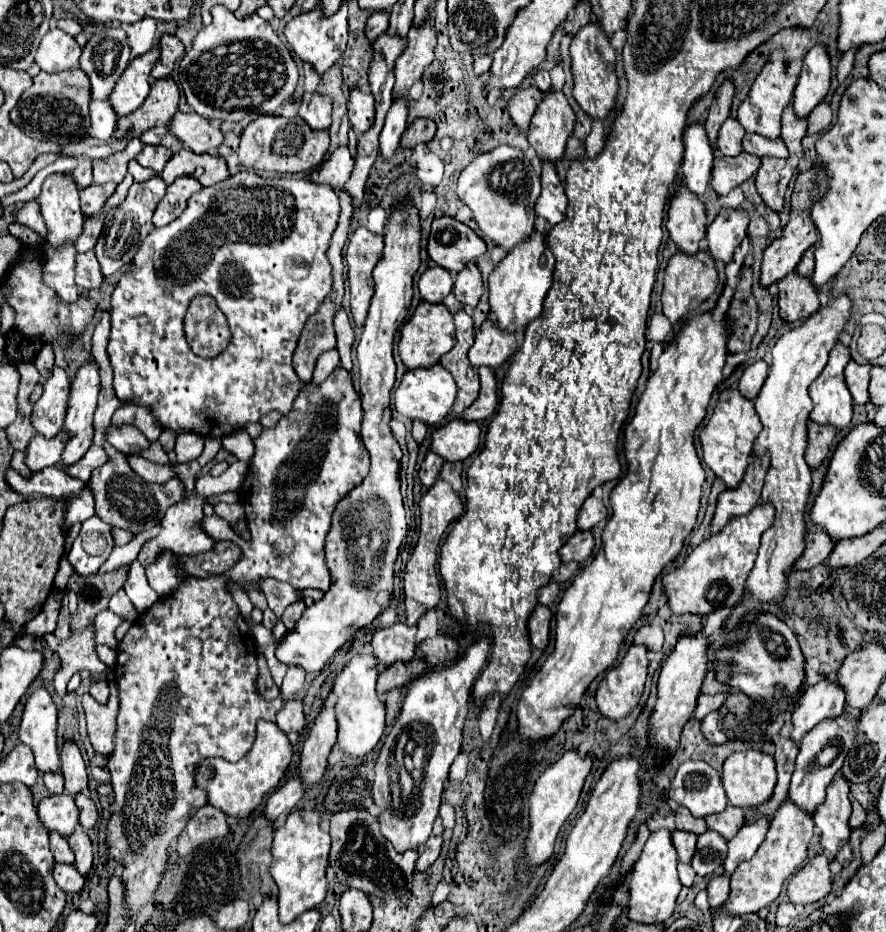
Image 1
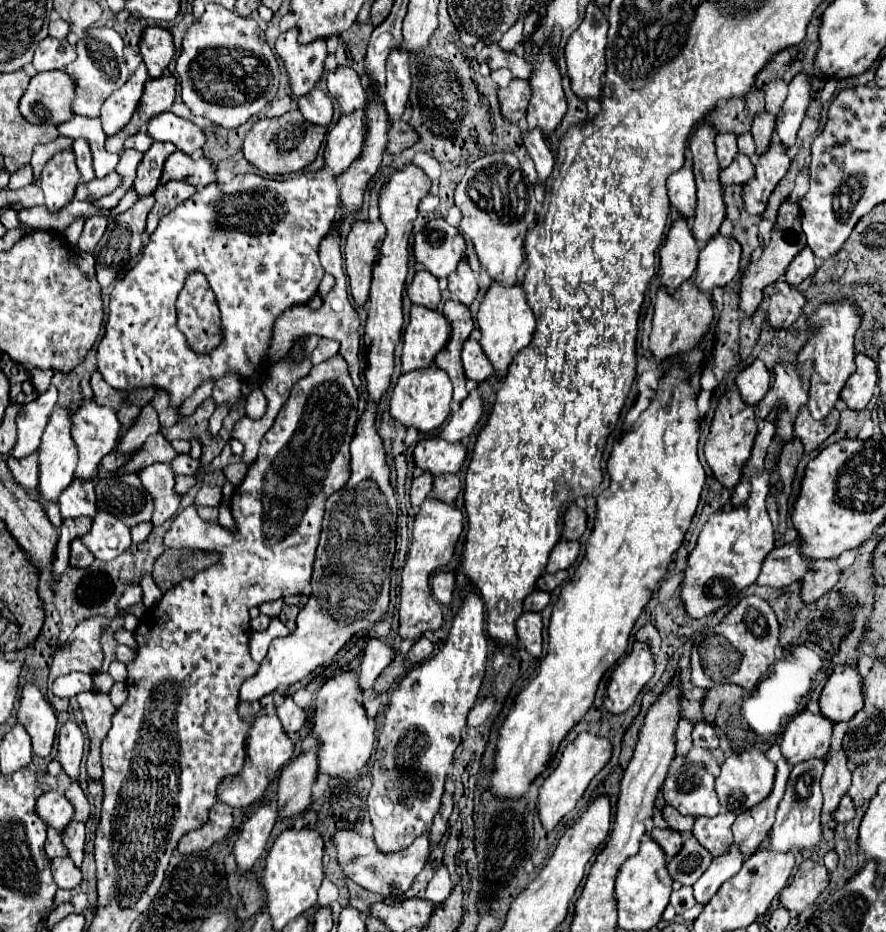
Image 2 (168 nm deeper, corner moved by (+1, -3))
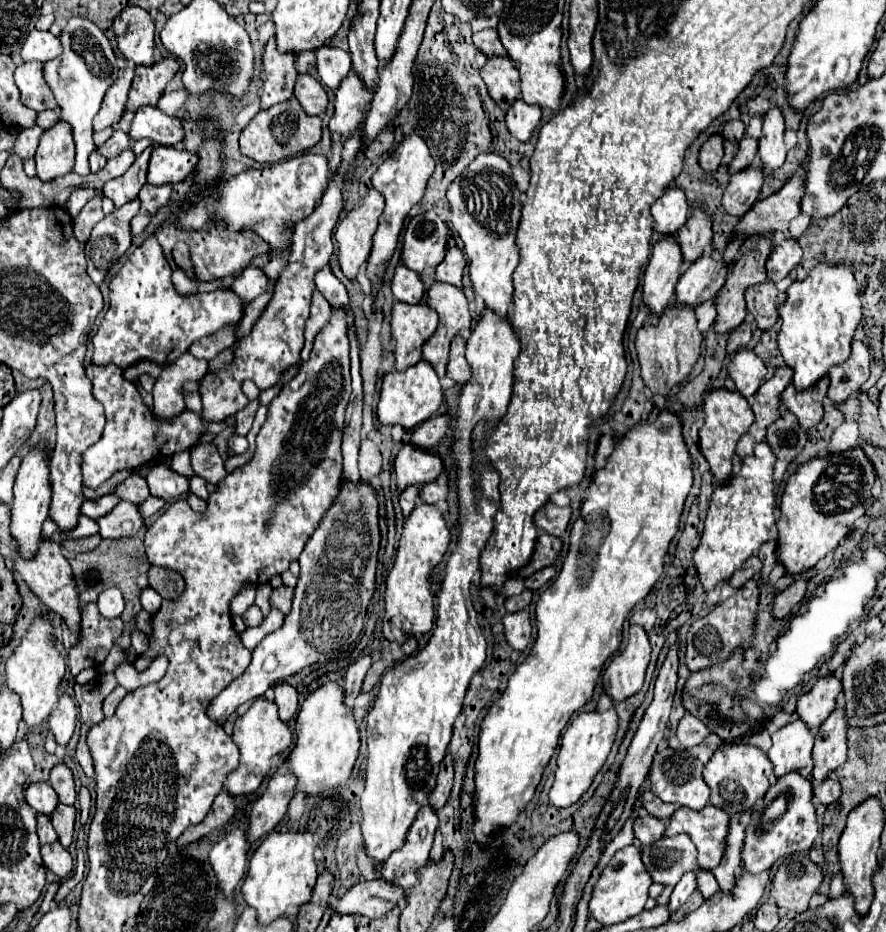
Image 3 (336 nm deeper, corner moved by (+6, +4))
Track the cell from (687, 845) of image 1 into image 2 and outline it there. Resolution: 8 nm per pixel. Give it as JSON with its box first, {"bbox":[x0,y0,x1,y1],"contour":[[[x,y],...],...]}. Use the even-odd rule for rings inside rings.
{"bbox":[653,829,683,859],"contour":[[[653,829],[653,839],[661,845],[661,849],[665,851],[665,855],[669,859],[673,855],[677,855],[677,851],[681,851],[683,835],[679,831],[673,831],[673,829]]]}

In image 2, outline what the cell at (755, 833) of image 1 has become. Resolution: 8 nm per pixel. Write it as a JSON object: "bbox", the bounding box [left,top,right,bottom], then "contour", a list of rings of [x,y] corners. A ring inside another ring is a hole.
{"bbox":[693,845,745,903],"contour":[[[731,845],[731,849],[725,855],[713,859],[709,869],[693,885],[693,895],[695,895],[697,903],[709,903],[709,899],[717,893],[717,889],[727,879],[737,875],[737,871],[741,869],[743,861],[745,859],[741,859],[741,855],[737,855],[737,847],[735,845]]]}

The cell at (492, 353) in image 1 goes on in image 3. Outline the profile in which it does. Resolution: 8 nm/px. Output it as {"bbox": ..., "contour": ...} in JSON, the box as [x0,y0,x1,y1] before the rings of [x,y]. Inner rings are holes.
{"bbox":[446,336,470,384],"contour":[[[454,336],[452,344],[450,344],[446,376],[458,384],[466,384],[470,380],[470,370],[468,370],[468,362],[464,358],[464,348],[466,348],[466,340],[462,336]]]}

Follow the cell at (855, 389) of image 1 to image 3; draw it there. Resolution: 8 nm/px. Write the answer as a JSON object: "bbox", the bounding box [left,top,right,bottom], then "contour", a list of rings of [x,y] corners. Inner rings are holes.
{"bbox":[826,340,870,404],"contour":[[[852,340],[850,358],[844,364],[832,368],[832,372],[828,374],[830,374],[830,388],[826,396],[830,398],[830,402],[840,404],[852,394],[856,394],[870,376],[868,348],[860,340]]]}

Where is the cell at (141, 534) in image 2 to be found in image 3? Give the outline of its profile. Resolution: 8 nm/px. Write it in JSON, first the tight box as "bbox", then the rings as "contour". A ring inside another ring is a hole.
{"bbox":[140,496,166,518],"contour":[[[148,496],[148,500],[144,500],[142,502],[142,510],[140,510],[140,514],[144,516],[144,518],[148,518],[148,516],[152,516],[152,514],[156,514],[160,508],[164,508],[166,506],[166,500],[164,498],[158,498],[158,496]]]}

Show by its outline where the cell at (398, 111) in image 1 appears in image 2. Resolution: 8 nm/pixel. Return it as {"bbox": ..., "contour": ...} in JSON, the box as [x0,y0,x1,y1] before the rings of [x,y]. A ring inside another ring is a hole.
{"bbox":[381,51,411,121],"contour":[[[391,51],[387,59],[387,85],[381,95],[381,101],[387,109],[389,121],[401,119],[407,103],[409,103],[409,87],[411,87],[411,75],[409,75],[409,53],[405,51]]]}

